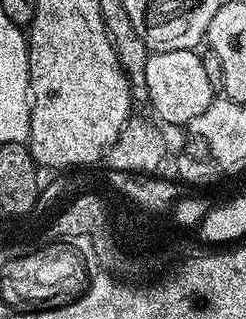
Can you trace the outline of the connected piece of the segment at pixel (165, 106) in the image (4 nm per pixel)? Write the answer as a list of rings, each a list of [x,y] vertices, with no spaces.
[[[190,48],[151,53],[146,62],[142,88],[148,91],[148,100],[156,111],[155,119],[180,126],[187,126],[194,118],[202,115],[214,99],[214,89],[210,86],[210,77],[206,75],[204,57],[199,51]]]

